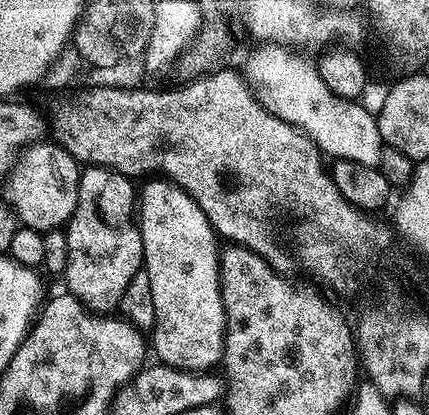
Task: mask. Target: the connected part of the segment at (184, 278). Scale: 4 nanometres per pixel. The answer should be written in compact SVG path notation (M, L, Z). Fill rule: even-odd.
M149 178L139 188L139 227L143 271L149 275L155 322L151 329L151 352L172 368L209 370L222 363L225 355L225 307L221 297L221 254L213 225L183 189L165 178Z

